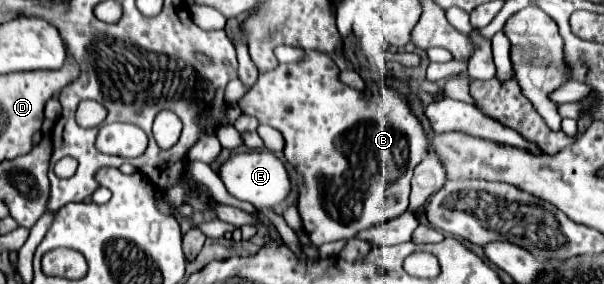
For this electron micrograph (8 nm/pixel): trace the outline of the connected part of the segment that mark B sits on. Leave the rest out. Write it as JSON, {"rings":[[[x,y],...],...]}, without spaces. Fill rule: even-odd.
{"rings":[[[309,50],[299,64],[279,64],[269,72],[261,72],[255,86],[239,100],[239,108],[255,116],[259,124],[281,130],[285,138],[285,158],[303,178],[303,192],[297,208],[305,232],[315,246],[353,238],[357,232],[391,220],[407,210],[413,170],[425,158],[429,138],[419,118],[411,112],[411,104],[403,92],[389,88],[383,90],[381,96],[375,96],[367,90],[345,86],[339,82],[335,62],[323,52]]]}

